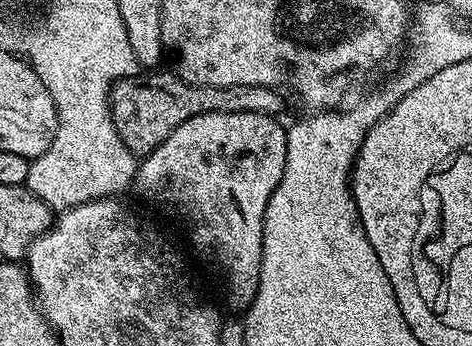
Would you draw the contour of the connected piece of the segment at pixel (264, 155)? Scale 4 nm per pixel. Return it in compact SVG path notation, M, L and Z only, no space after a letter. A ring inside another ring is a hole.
M209 112L196 114L188 122L180 122L160 146L156 146L139 163L134 174L133 187L146 200L163 204L182 215L186 224L194 229L190 232L190 244L202 256L207 256L222 271L230 300L239 310L249 308L256 298L260 282L262 261L262 235L264 234L264 210L268 198L280 186L284 174L284 162L288 154L287 129L282 128L278 118L265 116L262 112Z

